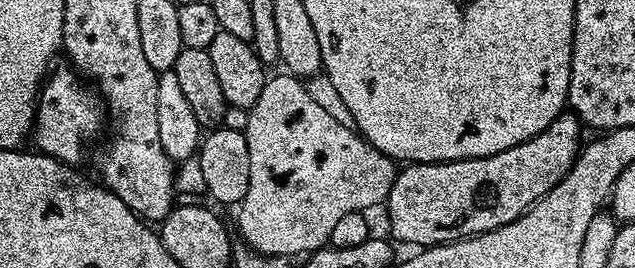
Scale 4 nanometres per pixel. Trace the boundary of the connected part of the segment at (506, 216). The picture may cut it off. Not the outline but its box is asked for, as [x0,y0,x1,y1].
[384,113,584,245]

